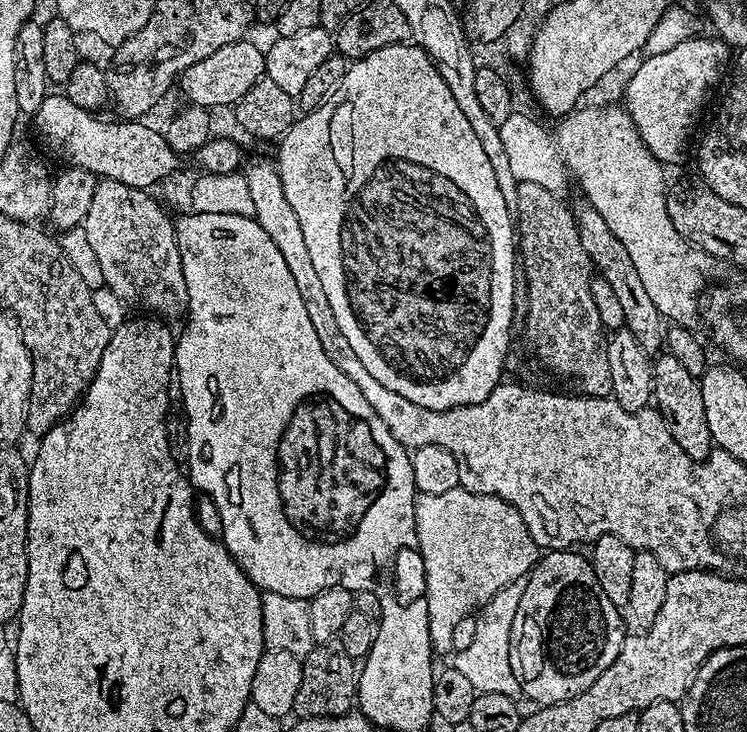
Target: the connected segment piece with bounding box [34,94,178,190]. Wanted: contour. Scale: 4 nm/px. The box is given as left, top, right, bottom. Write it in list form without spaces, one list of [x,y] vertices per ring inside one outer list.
[[[63,94],[45,96],[42,106],[34,113],[36,132],[40,140],[57,156],[61,165],[90,170],[97,178],[122,182],[122,186],[134,186],[152,190],[160,181],[177,171],[177,153],[170,150],[163,131],[151,128],[140,120],[99,120],[95,112],[87,112],[82,106],[70,102]]]

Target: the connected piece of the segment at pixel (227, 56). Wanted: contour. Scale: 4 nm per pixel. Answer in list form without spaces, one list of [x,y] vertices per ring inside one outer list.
[[[245,38],[238,42],[230,42],[230,46],[222,46],[222,50],[214,50],[214,54],[202,58],[202,62],[194,62],[178,81],[178,92],[185,96],[189,105],[197,108],[224,108],[235,106],[254,86],[254,82],[265,79],[264,58],[266,55],[263,47],[259,48],[256,44],[251,44],[251,39]]]

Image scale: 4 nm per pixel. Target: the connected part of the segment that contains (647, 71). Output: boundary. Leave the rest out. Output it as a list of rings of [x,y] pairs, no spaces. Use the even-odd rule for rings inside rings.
[[[697,36],[682,42],[679,46],[674,46],[673,50],[645,57],[645,61],[637,68],[626,86],[625,100],[622,101],[623,107],[630,114],[642,142],[646,142],[646,146],[650,150],[650,154],[654,154],[654,158],[665,166],[676,164],[683,158],[684,151],[688,148],[688,139],[691,138],[692,131],[696,128],[696,119],[699,118],[704,103],[707,102],[712,88],[720,78],[728,48],[723,41],[710,38]]]

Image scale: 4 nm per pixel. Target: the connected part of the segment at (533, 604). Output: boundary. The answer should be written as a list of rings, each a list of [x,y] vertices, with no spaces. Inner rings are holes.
[[[552,550],[537,559],[535,568],[524,580],[518,614],[514,614],[514,626],[510,626],[510,666],[521,693],[528,695],[536,706],[566,702],[582,694],[618,658],[626,639],[621,609],[606,598],[602,586],[598,586],[598,578],[594,578],[591,563],[576,552],[579,551]]]

